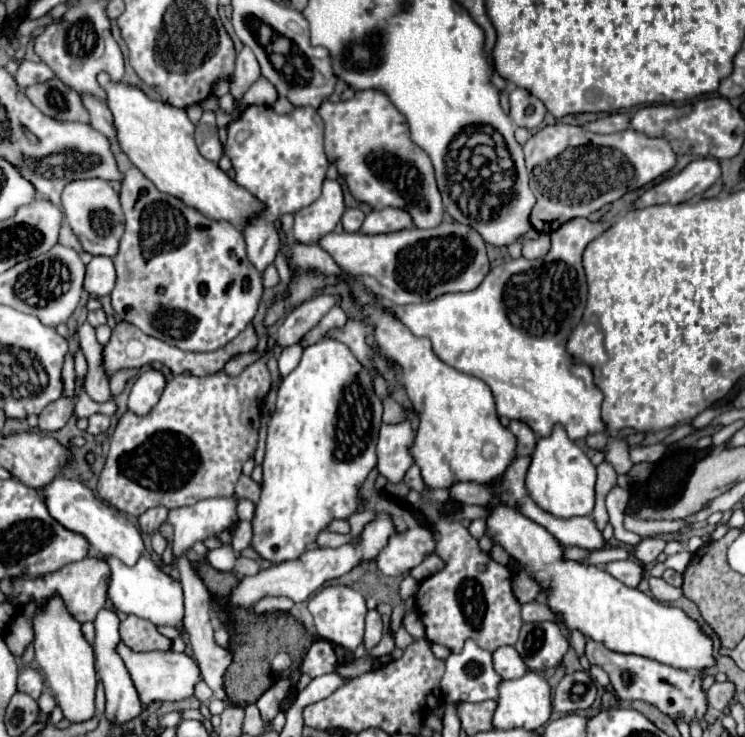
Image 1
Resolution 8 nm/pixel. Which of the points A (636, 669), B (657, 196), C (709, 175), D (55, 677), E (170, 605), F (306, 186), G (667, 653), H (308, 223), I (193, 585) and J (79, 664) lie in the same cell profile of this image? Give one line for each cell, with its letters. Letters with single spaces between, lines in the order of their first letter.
A
B C
D J
E
F
G
H
I

